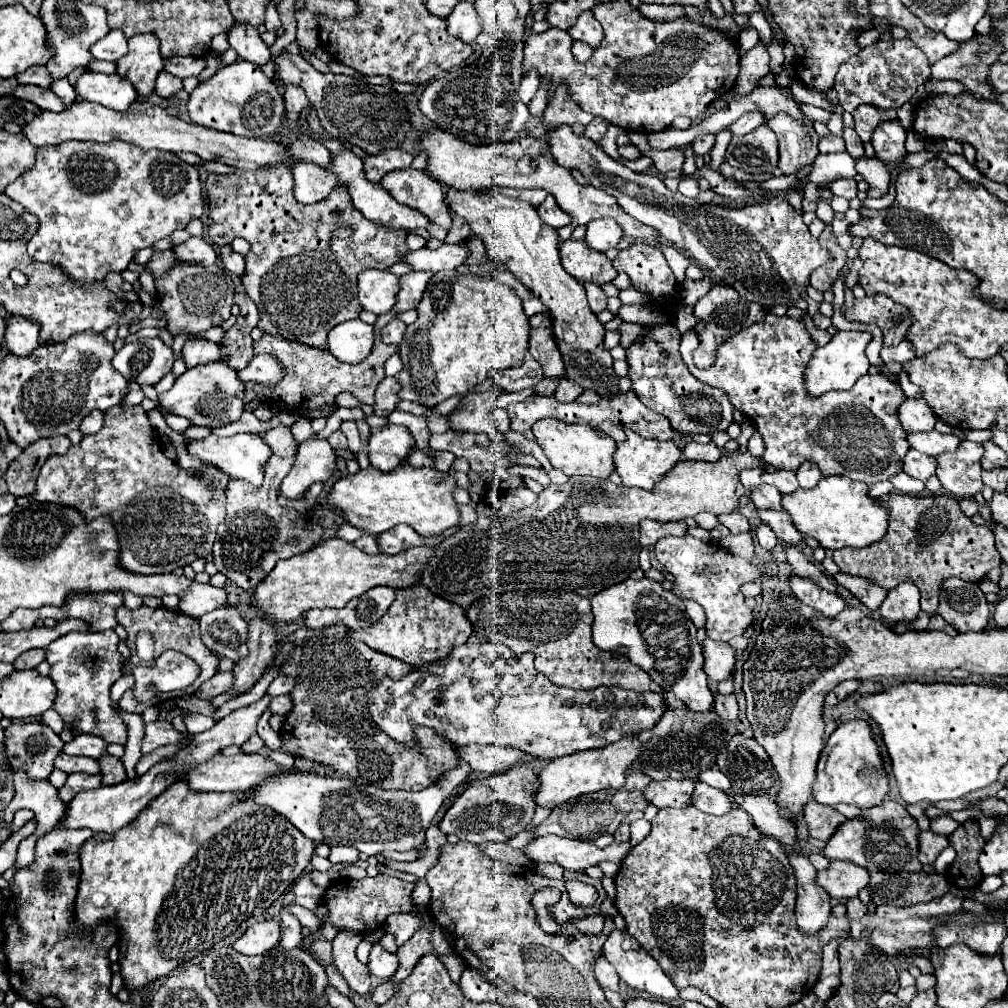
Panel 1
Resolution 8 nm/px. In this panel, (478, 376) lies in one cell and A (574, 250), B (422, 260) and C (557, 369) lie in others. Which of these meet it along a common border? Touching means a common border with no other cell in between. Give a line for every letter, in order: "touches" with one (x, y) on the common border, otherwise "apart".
A: apart
B: touches (443, 270)
C: touches (529, 341)

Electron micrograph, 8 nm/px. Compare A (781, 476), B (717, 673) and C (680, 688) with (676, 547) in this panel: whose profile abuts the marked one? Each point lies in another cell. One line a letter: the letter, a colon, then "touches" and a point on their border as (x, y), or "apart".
A: apart
B: touches (717, 639)
C: touches (677, 596)

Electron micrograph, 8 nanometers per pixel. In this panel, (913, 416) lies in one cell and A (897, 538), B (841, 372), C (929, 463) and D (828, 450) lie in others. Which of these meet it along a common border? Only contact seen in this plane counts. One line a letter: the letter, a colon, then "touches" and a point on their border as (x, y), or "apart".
A: apart
B: apart
C: apart
D: touches (898, 416)

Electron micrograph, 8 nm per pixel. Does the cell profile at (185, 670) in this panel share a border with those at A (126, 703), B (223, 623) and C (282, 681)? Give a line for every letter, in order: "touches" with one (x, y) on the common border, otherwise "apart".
A: touches (136, 699)
B: apart
C: apart

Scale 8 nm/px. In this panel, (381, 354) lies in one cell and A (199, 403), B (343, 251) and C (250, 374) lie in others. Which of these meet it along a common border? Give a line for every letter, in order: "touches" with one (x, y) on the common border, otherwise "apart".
A: touches (244, 397)
B: touches (296, 341)
C: touches (282, 371)

